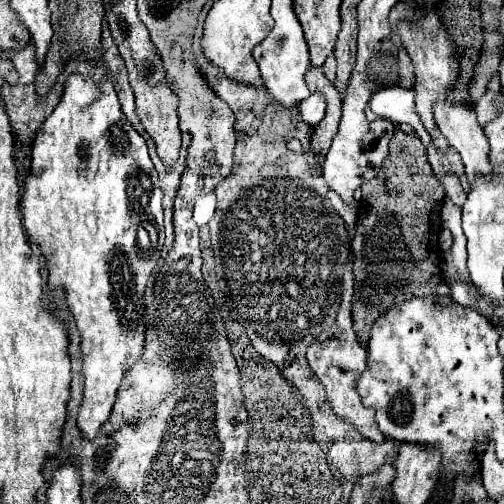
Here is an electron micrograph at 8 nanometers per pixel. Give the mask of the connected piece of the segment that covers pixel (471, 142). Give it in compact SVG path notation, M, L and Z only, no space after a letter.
M440 101L434 113L442 135L462 157L468 183L472 185L478 175L490 179L494 175L488 159L490 147L484 131L478 127L476 113L470 107L452 105L448 101Z

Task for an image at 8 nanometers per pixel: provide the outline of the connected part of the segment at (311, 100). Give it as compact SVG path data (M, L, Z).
M312 93L308 99L300 101L300 113L302 113L302 119L316 127L322 119L324 119L324 95L322 93Z

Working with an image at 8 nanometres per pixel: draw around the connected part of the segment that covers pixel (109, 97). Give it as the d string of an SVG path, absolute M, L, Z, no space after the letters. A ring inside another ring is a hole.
M78 73L68 77L62 101L44 121L34 139L32 167L26 177L22 199L22 215L30 241L40 247L48 263L48 289L64 291L66 309L76 321L82 339L84 399L78 413L78 427L82 437L94 439L112 413L124 373L144 353L144 289L160 259L164 243L162 189L158 185L158 173L152 161L146 159L146 143L142 143L142 137L120 111L110 75L104 75L100 85L96 85L92 77ZM140 227L144 227L152 237L152 247L142 249L136 245L136 233Z

